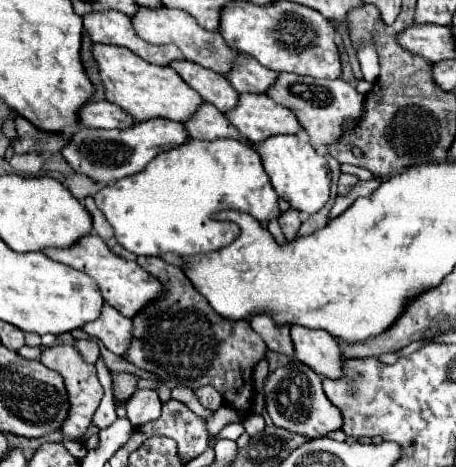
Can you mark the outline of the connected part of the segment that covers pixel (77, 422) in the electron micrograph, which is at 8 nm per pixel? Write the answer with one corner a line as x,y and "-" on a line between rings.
53,345
53,347
43,349
41,363
49,369
55,369
63,377
65,389
67,389
67,395
69,395
69,415
67,415
67,421
63,421
63,425
61,425
61,433
67,439
73,439
73,441
83,439
87,427
91,425
91,417
93,417
95,409
99,407
101,397
103,397
103,387
97,379
95,365
85,363
83,357
79,355
79,351
73,345

